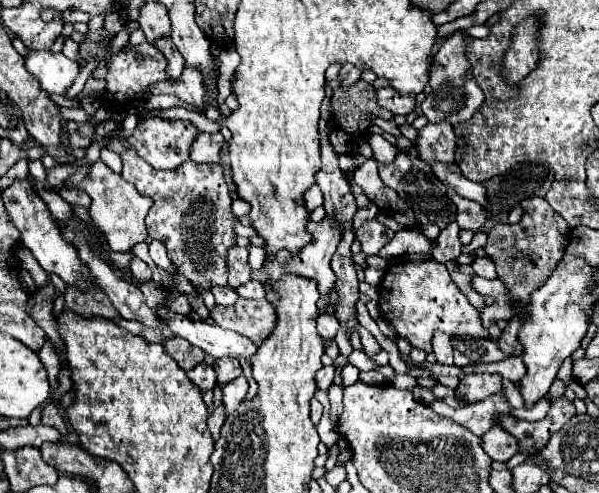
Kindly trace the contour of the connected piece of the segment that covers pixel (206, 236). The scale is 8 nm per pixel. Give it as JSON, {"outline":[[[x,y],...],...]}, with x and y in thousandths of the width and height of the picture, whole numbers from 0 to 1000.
{"outline":[[[214,298],[214,306],[204,306],[204,359],[227,375],[234,391],[244,391],[250,404],[257,404],[257,416],[244,440],[244,465],[254,485],[264,485],[277,497],[280,521],[287,525],[290,542],[321,574],[337,578],[341,586],[351,586],[354,578],[381,578],[381,542],[377,542],[377,509],[391,497],[391,436],[384,428],[387,396],[374,367],[371,339],[361,331],[304,331],[294,339],[294,347],[260,347],[254,335],[247,335],[240,323],[230,323],[227,306]]]}

